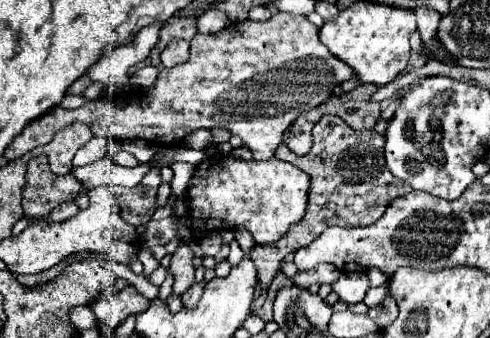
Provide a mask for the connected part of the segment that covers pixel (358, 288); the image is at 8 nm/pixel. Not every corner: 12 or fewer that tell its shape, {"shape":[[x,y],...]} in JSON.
{"shape":[[365,271],[341,273],[331,285],[345,303],[363,301],[369,289]]}

